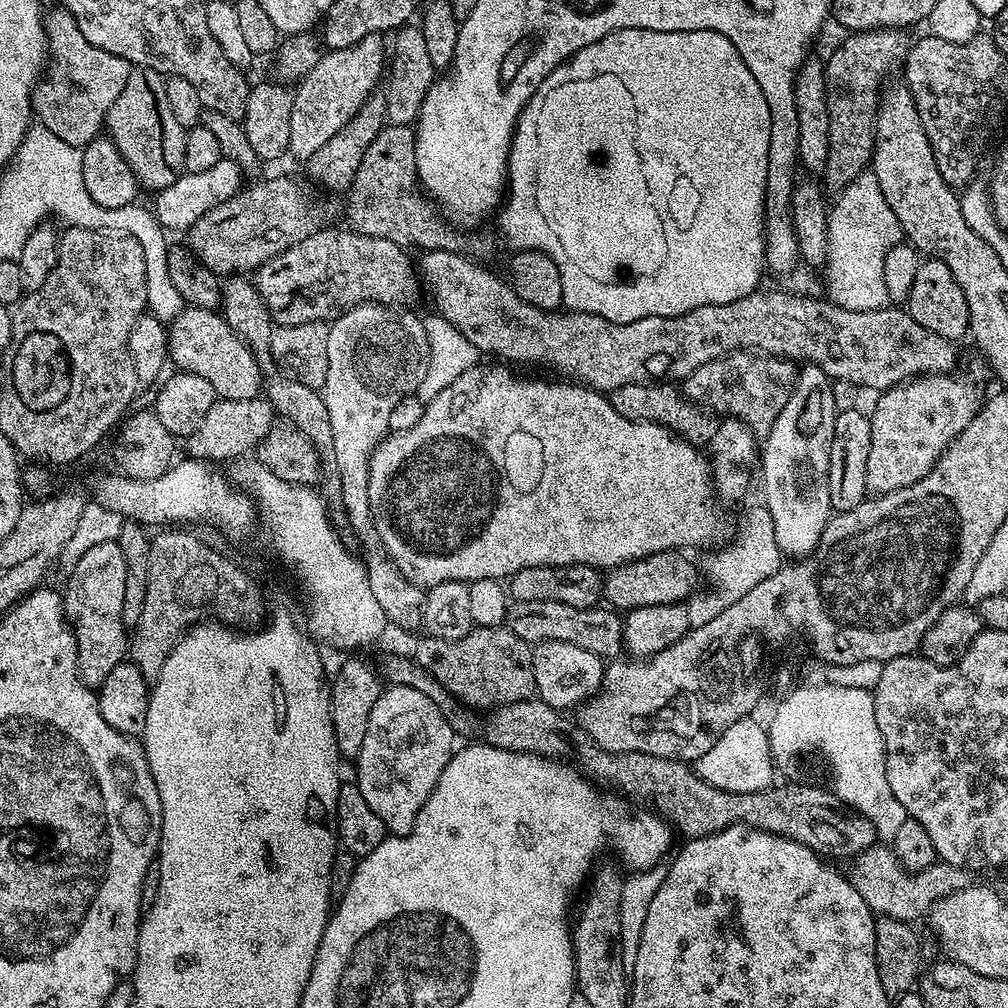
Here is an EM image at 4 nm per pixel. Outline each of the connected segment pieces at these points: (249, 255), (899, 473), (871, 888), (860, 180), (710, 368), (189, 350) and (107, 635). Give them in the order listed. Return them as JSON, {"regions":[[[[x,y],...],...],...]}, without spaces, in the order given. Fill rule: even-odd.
{"regions":[[[[276,176],[273,180],[264,180],[261,184],[254,185],[253,188],[241,187],[234,198],[214,206],[214,210],[206,210],[206,214],[202,214],[202,218],[198,218],[198,222],[194,222],[194,226],[188,229],[186,239],[189,240],[187,243],[192,253],[215,276],[221,278],[255,273],[270,258],[302,242],[302,238],[310,238],[310,234],[329,227],[335,221],[332,220],[336,216],[335,206],[328,200],[321,201],[316,197],[317,189],[311,183],[308,184],[299,184],[288,176]]],[[[937,372],[883,389],[870,411],[870,454],[866,458],[869,493],[902,490],[930,474],[936,459],[970,426],[986,399],[972,372]]],[[[877,842],[865,852],[859,852],[851,861],[852,869],[847,869],[848,881],[866,898],[866,906],[876,916],[889,916],[909,922],[927,917],[928,911],[946,894],[960,888],[969,887],[969,873],[963,868],[955,868],[943,862],[937,862],[917,872],[904,867],[896,858],[891,847]]],[[[870,170],[864,171],[854,178],[845,188],[835,193],[836,201],[827,209],[828,216],[828,263],[824,265],[823,275],[836,276],[836,286],[826,292],[827,299],[846,310],[861,312],[862,310],[878,310],[889,307],[890,301],[886,294],[886,281],[882,278],[882,262],[886,254],[895,244],[901,243],[904,231],[894,218],[894,210],[890,210],[882,190],[878,186],[878,178]]],[[[755,350],[729,352],[722,358],[706,362],[706,366],[698,366],[694,374],[682,381],[682,391],[692,403],[721,417],[741,420],[757,434],[768,434],[796,387],[797,371],[797,365],[782,356],[769,356]]],[[[185,307],[184,311],[174,318],[168,328],[168,355],[171,363],[181,372],[198,374],[198,378],[206,378],[210,386],[214,386],[217,397],[221,400],[255,400],[262,392],[262,377],[259,363],[254,354],[242,342],[242,338],[228,325],[219,311],[211,308]]],[[[115,540],[101,542],[82,556],[72,571],[67,573],[66,578],[68,585],[62,588],[64,617],[72,627],[76,639],[80,680],[96,690],[102,682],[106,682],[114,666],[125,663],[130,652],[130,632],[122,618],[122,598],[126,598],[126,554],[122,554],[122,546]]]]}

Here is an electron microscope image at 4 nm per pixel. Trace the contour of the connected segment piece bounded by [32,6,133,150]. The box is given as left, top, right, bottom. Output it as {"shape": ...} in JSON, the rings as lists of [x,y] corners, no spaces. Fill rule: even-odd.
{"shape":[[[57,6],[52,13],[49,11],[45,15],[44,29],[48,34],[49,61],[40,83],[32,91],[32,111],[35,119],[46,130],[50,130],[50,134],[58,134],[62,142],[70,142],[70,146],[83,150],[91,140],[105,131],[110,106],[114,106],[118,94],[122,94],[122,86],[126,86],[126,78],[130,78],[133,65],[126,58],[118,58],[118,54],[110,54],[86,42],[82,30],[78,30],[78,22],[63,6]]]}

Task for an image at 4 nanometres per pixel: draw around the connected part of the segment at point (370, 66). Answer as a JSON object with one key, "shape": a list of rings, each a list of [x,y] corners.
{"shape":[[[370,35],[346,49],[325,51],[316,68],[299,81],[292,97],[288,151],[300,162],[307,162],[314,150],[322,150],[322,146],[326,146],[326,142],[330,142],[330,138],[334,138],[377,91],[379,84],[376,83],[379,80],[381,83],[386,72],[386,44],[380,40],[383,39],[379,35]]]}

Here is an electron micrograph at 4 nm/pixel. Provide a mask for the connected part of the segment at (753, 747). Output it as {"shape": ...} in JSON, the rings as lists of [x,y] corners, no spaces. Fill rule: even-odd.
{"shape":[[[751,716],[739,719],[723,731],[718,742],[697,760],[696,772],[700,779],[716,789],[730,793],[756,793],[773,785],[774,766],[776,762],[769,749],[767,729]]]}

